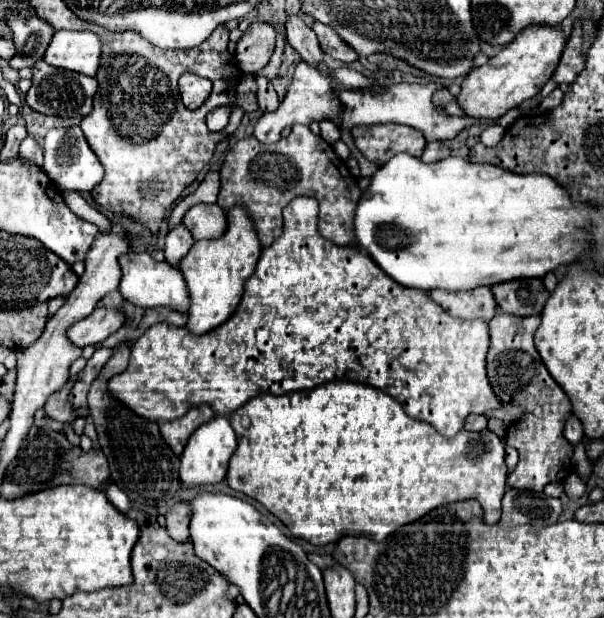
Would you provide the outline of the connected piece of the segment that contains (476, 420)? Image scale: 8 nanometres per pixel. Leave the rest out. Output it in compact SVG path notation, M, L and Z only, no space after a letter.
M469 415L465 419L465 429L467 431L483 431L483 429L487 429L487 417L485 415Z

